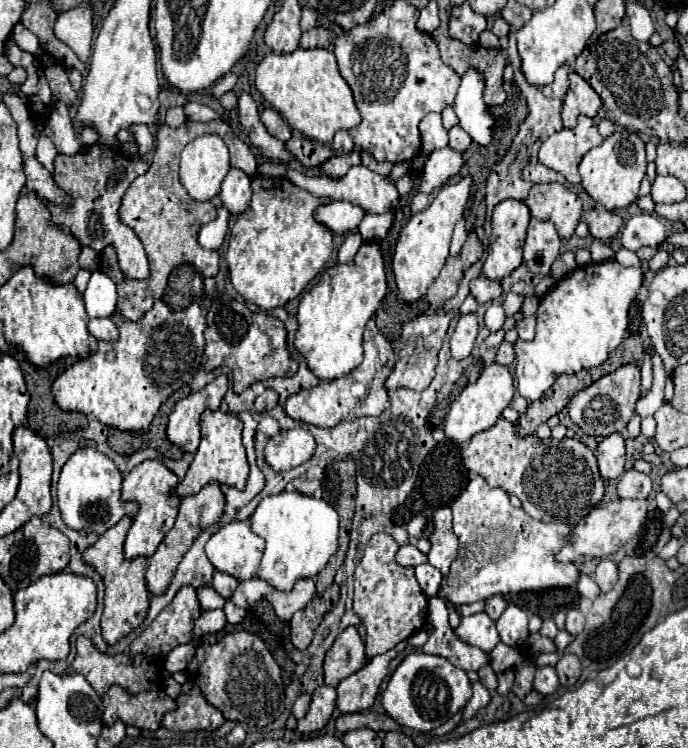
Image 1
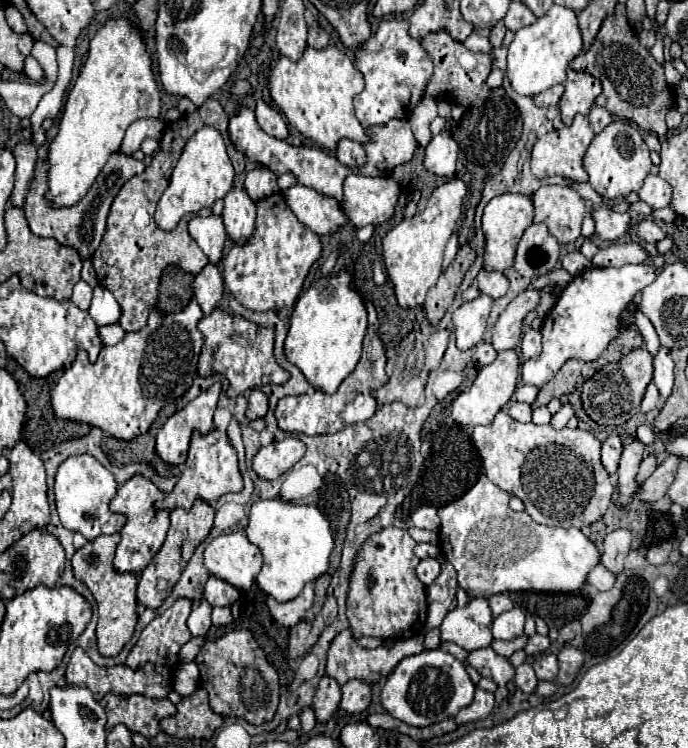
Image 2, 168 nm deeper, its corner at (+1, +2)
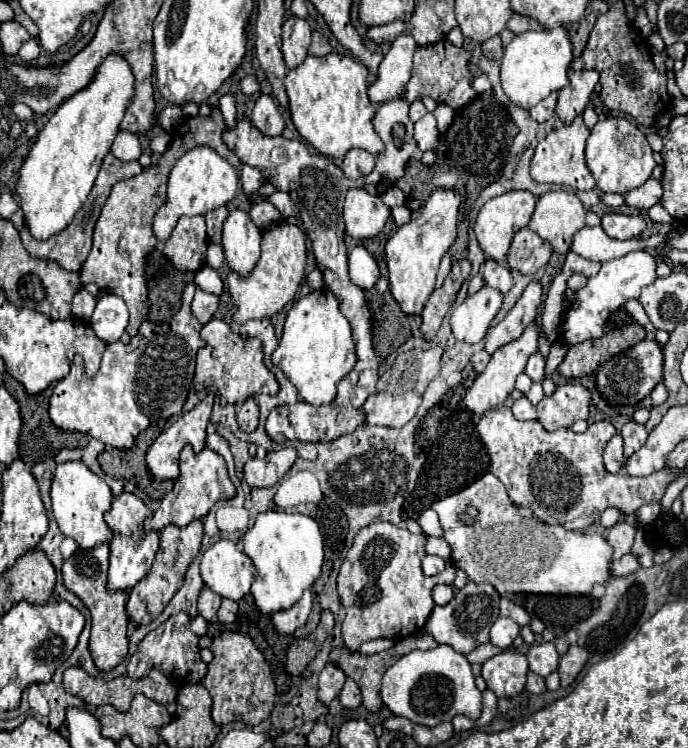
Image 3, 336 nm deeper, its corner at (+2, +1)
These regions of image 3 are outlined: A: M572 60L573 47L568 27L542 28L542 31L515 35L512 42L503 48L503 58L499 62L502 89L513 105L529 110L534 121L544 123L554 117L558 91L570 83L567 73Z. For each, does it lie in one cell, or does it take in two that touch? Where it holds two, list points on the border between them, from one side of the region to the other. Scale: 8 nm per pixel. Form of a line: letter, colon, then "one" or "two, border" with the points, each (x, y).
A: two, border (557, 92), (550, 92), (528, 109)

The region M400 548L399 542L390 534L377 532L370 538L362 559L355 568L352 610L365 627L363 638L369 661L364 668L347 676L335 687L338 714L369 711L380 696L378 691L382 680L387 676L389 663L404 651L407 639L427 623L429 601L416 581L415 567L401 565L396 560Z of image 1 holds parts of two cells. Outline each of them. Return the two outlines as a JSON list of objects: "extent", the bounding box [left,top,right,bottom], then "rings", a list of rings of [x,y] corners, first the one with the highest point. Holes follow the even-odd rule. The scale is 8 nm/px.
[{"extent":[352,532,429,659],"rings":[[[377,532],[370,538],[354,571],[352,610],[365,627],[363,638],[368,659],[407,641],[427,623],[429,601],[416,581],[415,567],[401,565],[396,560],[400,548],[399,542],[390,534]]]},{"extent":[335,641,407,714],"rings":[[[407,641],[399,642],[387,652],[377,654],[369,659],[364,668],[347,676],[335,687],[337,690],[336,712],[348,714],[369,711],[380,696],[379,689],[382,680],[387,676],[387,668],[393,658],[396,658],[407,647]]]}]

